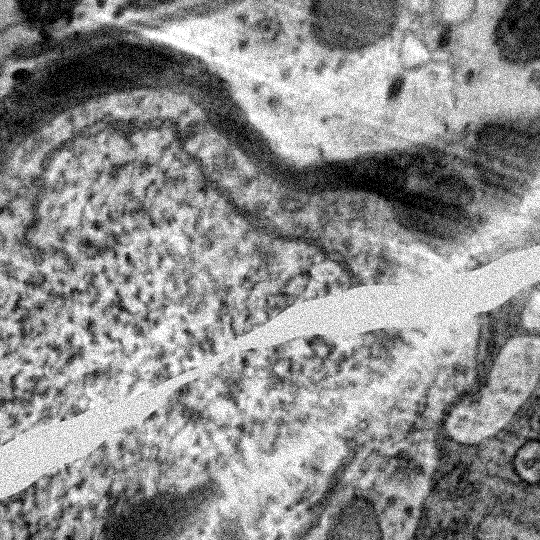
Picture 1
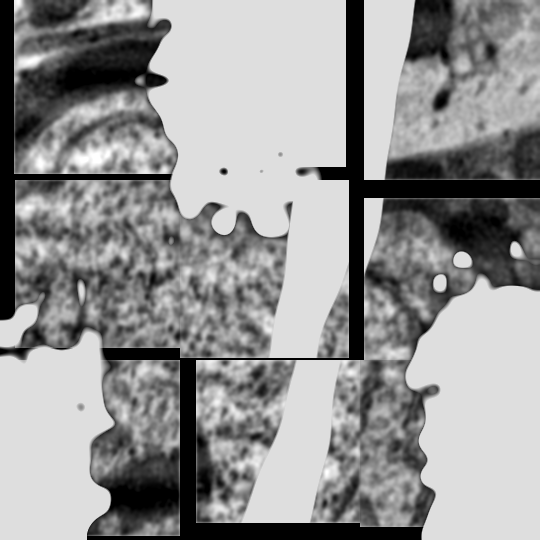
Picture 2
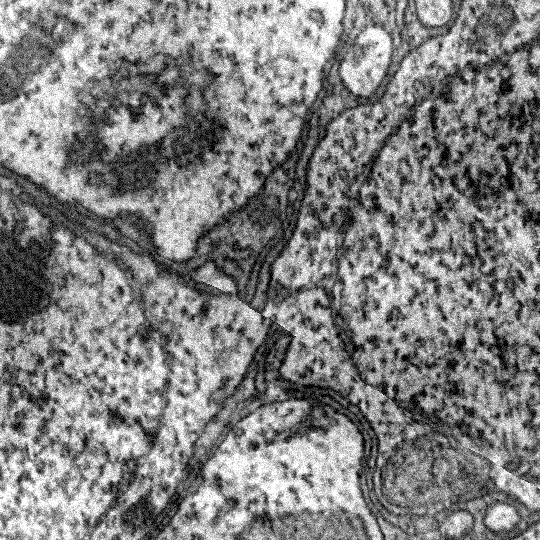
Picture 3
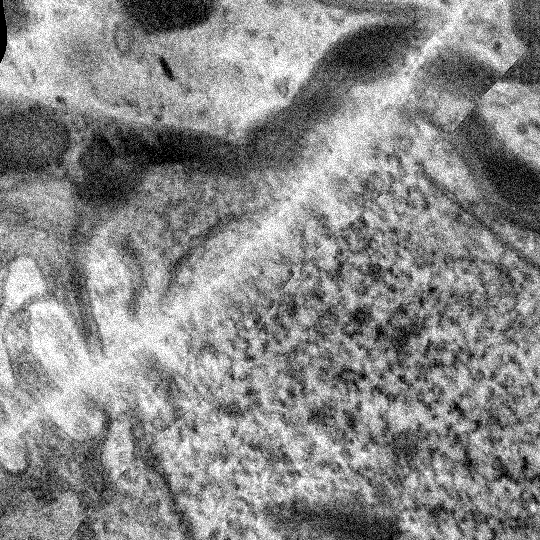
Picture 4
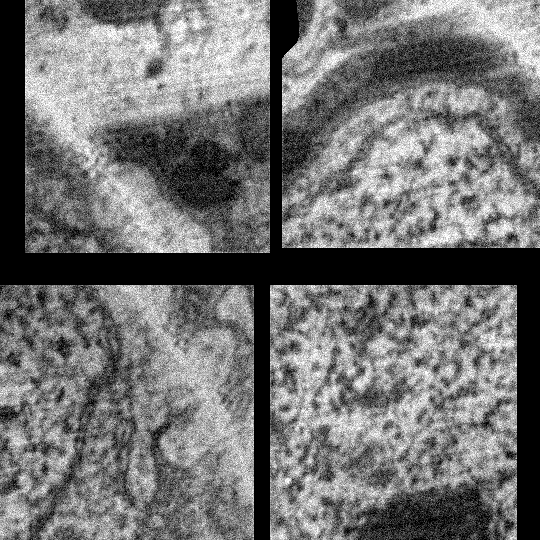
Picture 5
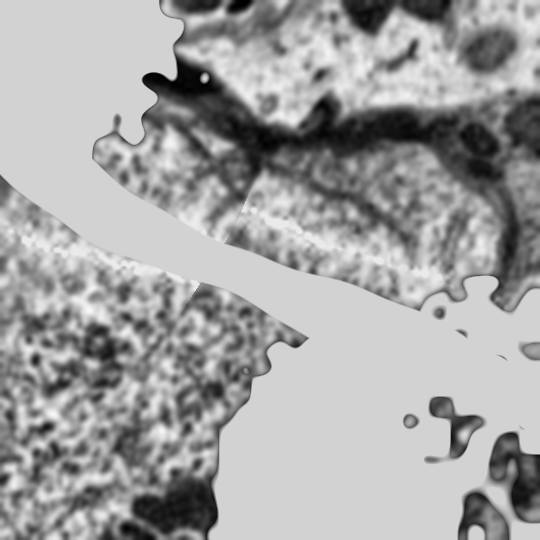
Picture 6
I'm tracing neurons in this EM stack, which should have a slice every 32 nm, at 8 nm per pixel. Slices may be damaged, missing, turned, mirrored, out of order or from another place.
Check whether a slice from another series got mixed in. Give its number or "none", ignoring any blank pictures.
3

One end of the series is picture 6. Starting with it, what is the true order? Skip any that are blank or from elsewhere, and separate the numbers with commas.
6, 4, 5, 2, 1

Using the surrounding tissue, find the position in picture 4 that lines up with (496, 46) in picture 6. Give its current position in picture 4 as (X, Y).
(72, 50)

